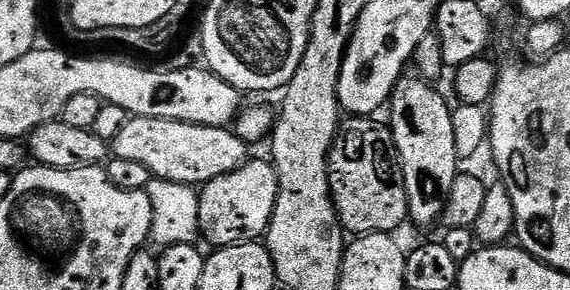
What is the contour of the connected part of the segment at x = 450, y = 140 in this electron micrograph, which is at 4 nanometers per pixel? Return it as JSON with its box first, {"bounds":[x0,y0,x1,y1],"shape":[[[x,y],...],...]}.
{"bounds":[390,75,462,229],"shape":[[[405,75],[390,98],[392,142],[406,183],[408,221],[420,229],[428,229],[443,218],[450,191],[454,191],[454,183],[462,172],[462,159],[458,147],[454,147],[453,106],[436,88],[419,75]]]}

